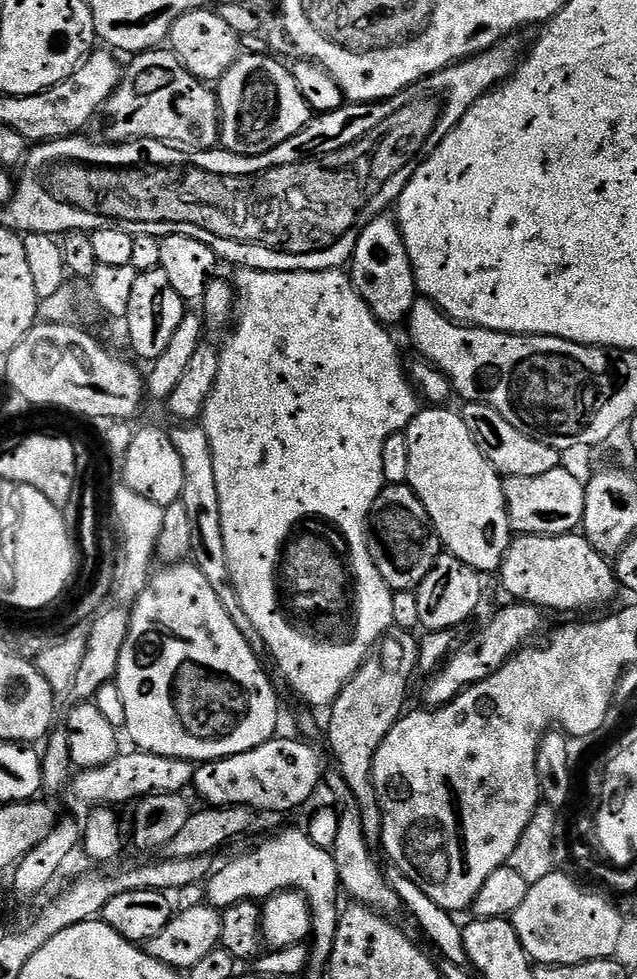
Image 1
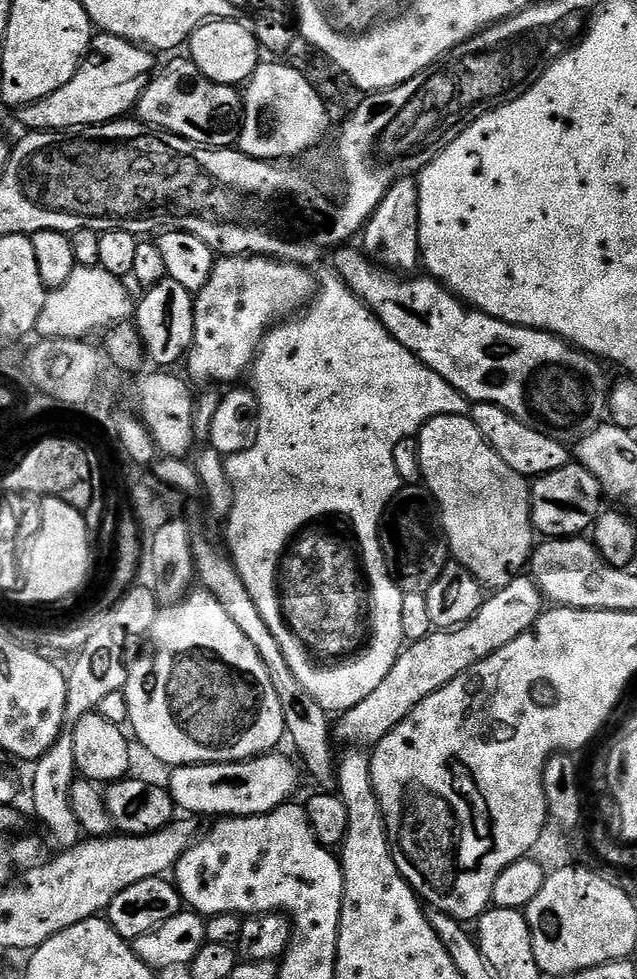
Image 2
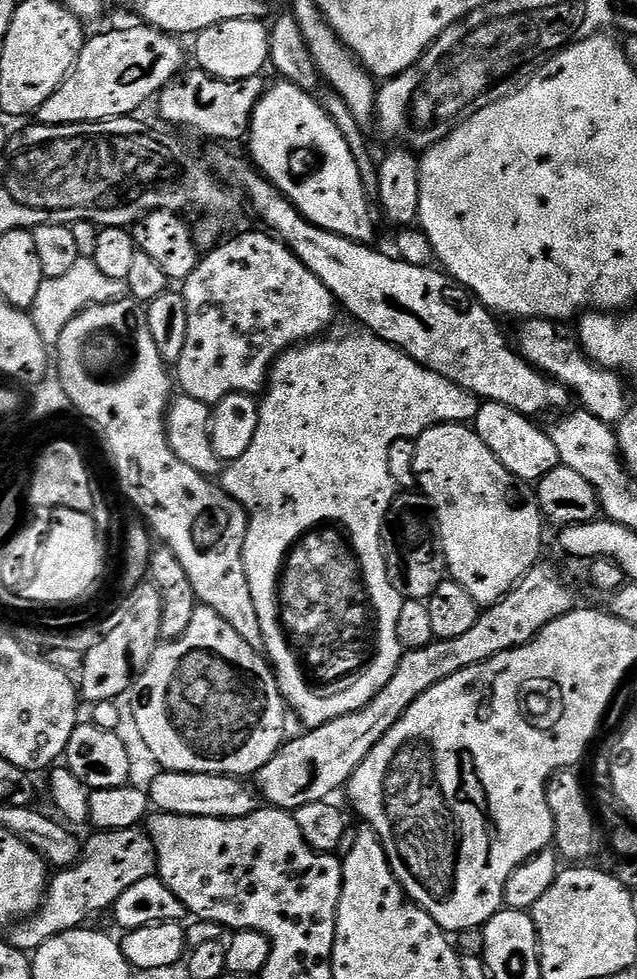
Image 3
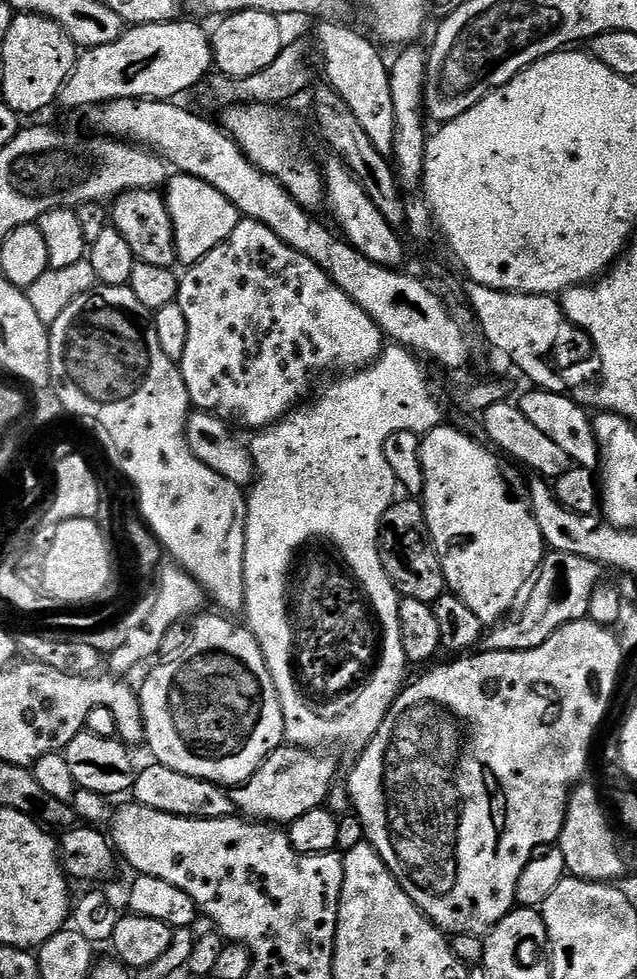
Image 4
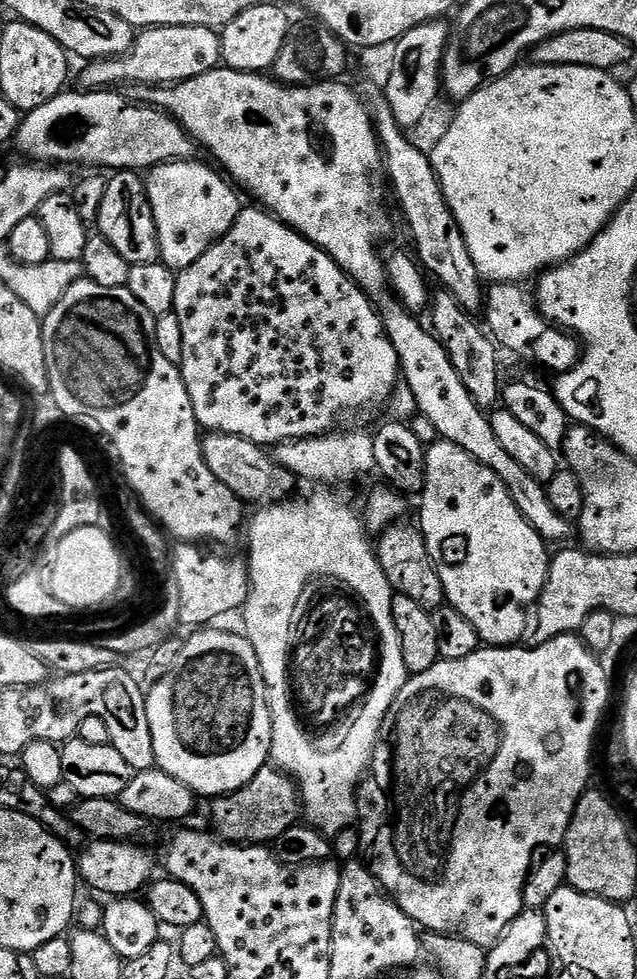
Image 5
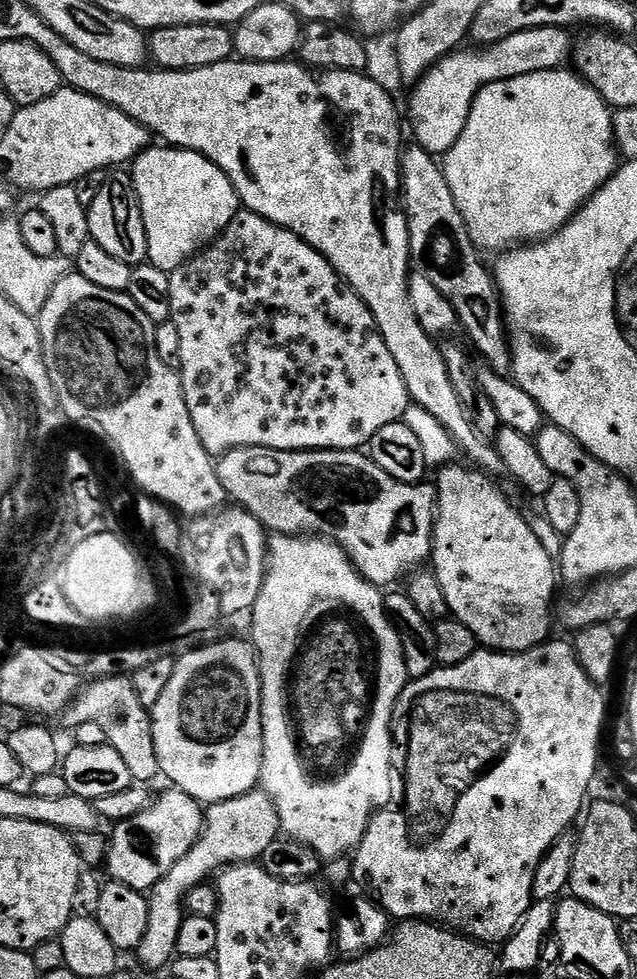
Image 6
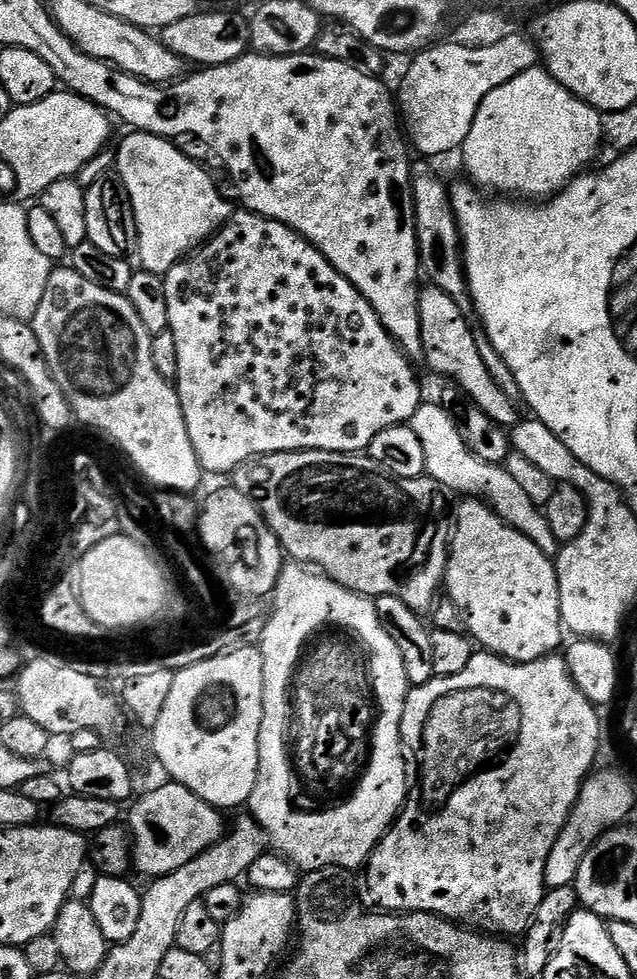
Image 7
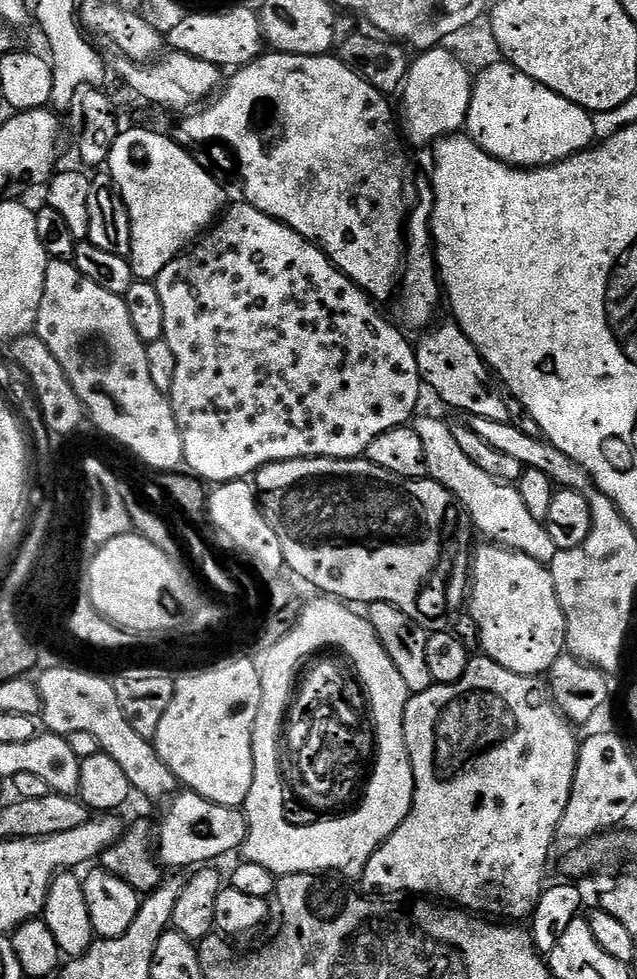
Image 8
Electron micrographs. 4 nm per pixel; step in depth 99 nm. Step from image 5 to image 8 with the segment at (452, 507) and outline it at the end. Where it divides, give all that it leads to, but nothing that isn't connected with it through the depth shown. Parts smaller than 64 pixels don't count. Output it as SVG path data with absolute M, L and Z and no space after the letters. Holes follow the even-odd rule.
M491 542L481 543L476 557L470 560L470 604L472 600L472 620L476 623L476 632L480 635L483 655L489 656L498 666L506 666L514 674L543 677L551 673L554 662L565 655L568 642L566 618L554 590L554 578L549 565L540 564L521 552L502 548Z

